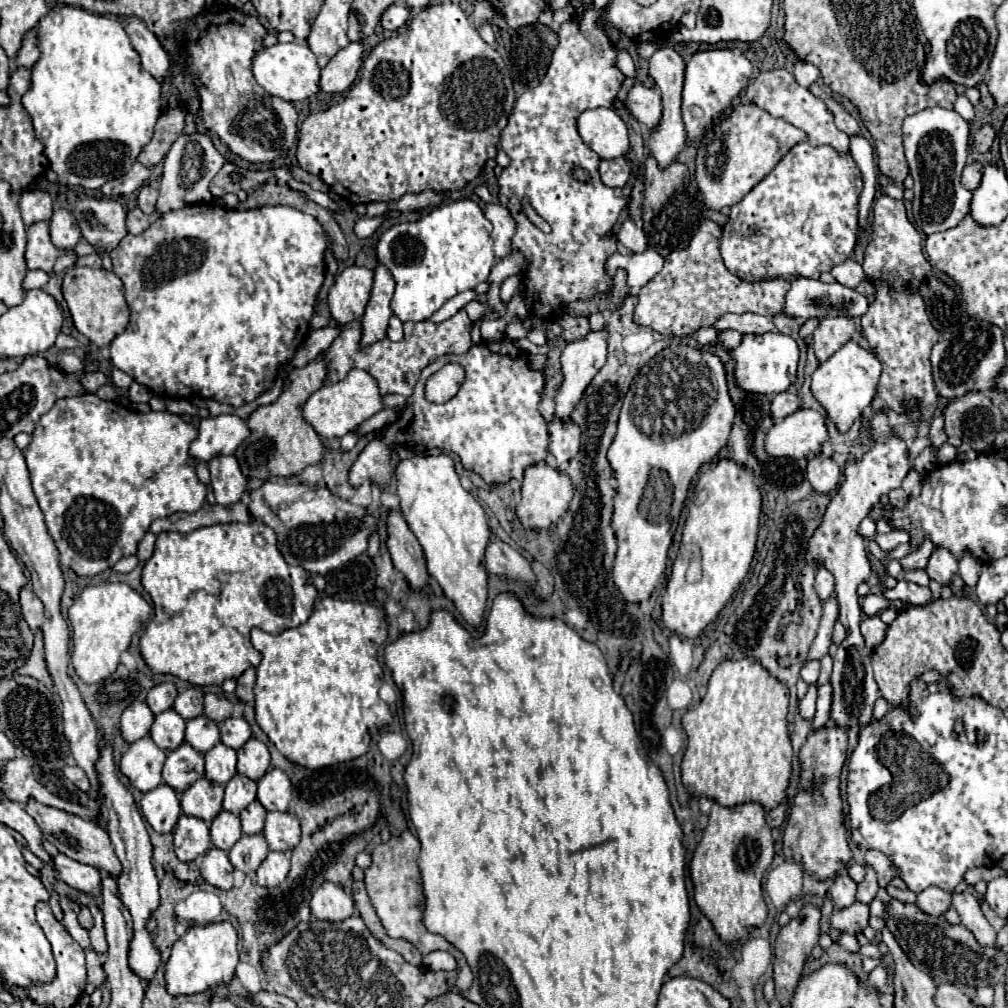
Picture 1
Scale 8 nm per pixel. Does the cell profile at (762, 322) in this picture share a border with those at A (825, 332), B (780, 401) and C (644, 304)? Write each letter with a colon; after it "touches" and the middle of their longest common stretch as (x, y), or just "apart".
A: apart
B: apart
C: touches (742, 313)

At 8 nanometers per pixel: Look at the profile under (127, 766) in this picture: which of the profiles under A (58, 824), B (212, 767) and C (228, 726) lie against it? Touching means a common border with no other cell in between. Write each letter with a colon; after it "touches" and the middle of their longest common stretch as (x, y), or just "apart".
A: apart
B: apart
C: apart

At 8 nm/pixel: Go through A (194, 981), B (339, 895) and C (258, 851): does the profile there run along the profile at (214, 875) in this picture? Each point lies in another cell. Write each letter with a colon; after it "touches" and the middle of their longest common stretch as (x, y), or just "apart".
A: apart
B: apart
C: touches (229, 861)

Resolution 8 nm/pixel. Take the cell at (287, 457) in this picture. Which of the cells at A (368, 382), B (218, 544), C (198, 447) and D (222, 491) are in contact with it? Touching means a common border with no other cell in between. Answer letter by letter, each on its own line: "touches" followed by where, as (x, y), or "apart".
A: touches (307, 421)
B: apart
C: touches (244, 439)
D: touches (239, 467)

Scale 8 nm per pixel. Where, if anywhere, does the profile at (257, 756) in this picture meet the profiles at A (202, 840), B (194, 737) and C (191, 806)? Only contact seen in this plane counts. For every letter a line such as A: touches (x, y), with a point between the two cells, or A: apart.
A: apart
B: apart
C: apart

